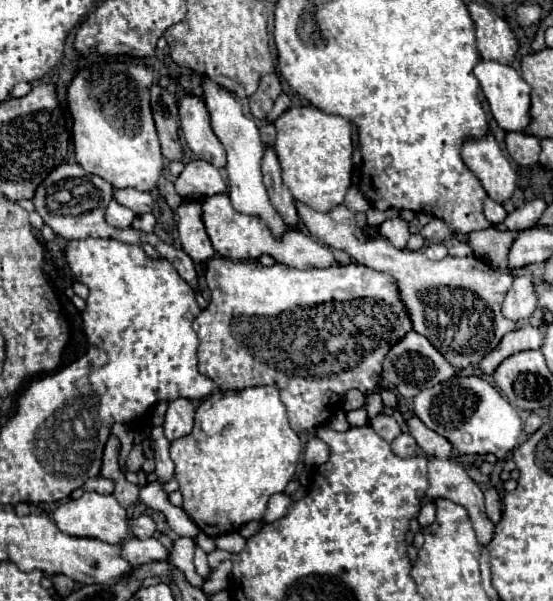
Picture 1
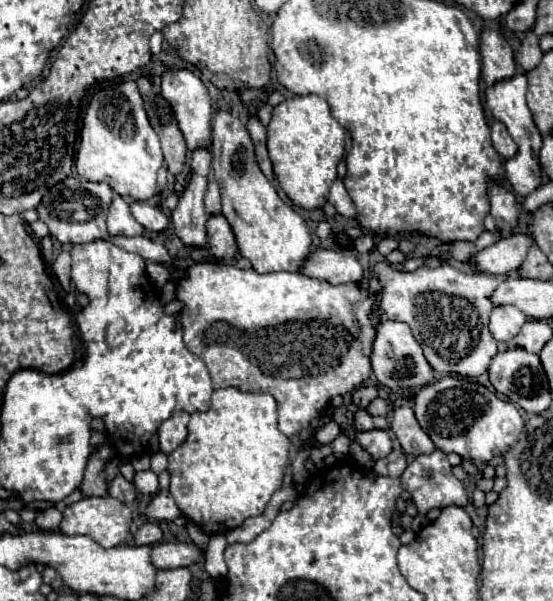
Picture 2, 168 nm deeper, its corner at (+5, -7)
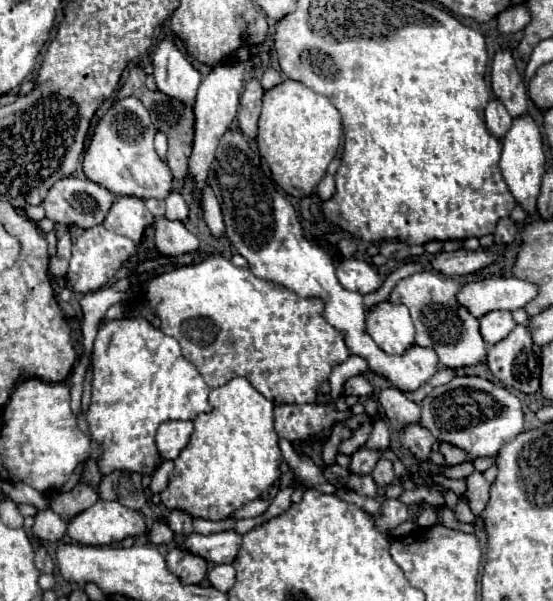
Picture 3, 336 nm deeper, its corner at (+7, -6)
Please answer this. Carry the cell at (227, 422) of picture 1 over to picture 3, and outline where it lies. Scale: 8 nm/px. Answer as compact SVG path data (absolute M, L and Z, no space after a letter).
M236 376L220 388L210 390L212 412L194 420L188 446L174 460L176 478L162 490L162 504L178 508L194 518L226 520L246 502L260 498L280 476L282 452L274 432L274 404L252 384Z

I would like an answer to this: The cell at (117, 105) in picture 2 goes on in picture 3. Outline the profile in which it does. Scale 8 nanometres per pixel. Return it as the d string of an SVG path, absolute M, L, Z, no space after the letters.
M124 98L116 102L94 130L82 162L84 174L116 196L164 200L172 190L172 172L154 148L154 134L156 128L140 100Z

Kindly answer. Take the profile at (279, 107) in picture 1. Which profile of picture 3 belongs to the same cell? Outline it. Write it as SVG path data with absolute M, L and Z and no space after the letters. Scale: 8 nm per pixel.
M266 68L260 82L262 82L262 88L264 88L264 90L270 90L272 86L276 86L276 84L282 82L282 72L278 72L278 70L274 70L274 68Z

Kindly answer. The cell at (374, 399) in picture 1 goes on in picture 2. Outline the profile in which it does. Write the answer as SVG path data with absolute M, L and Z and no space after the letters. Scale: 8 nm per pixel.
M360 387L360 389L356 389L356 391L352 393L352 401L354 401L358 407L362 407L362 409L366 409L376 397L378 397L376 387Z

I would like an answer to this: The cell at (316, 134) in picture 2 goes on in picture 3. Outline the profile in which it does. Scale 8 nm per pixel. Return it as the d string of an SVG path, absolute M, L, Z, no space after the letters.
M284 80L282 84L266 90L262 100L264 104L256 134L258 152L268 162L274 182L286 194L302 198L302 192L310 194L316 188L326 166L336 156L342 136L340 112L326 96L316 94L296 80Z

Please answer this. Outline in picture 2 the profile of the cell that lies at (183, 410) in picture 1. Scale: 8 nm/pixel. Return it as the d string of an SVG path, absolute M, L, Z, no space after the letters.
M174 411L162 425L158 427L158 437L160 437L160 451L162 453L172 453L188 435L186 425L188 425L190 415L186 411Z

